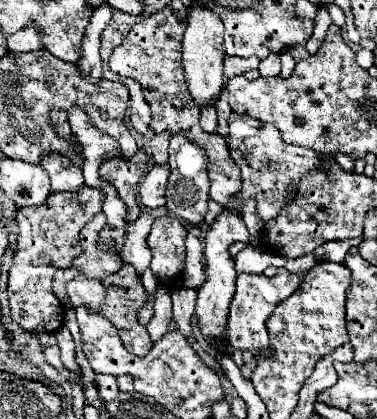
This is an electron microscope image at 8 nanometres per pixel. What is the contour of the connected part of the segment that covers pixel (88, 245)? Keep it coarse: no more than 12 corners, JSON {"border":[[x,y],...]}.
{"border":[[104,214],[82,228],[82,254],[58,276],[56,294],[66,304],[66,278],[80,272],[104,278],[120,270],[120,256],[98,248]]}

